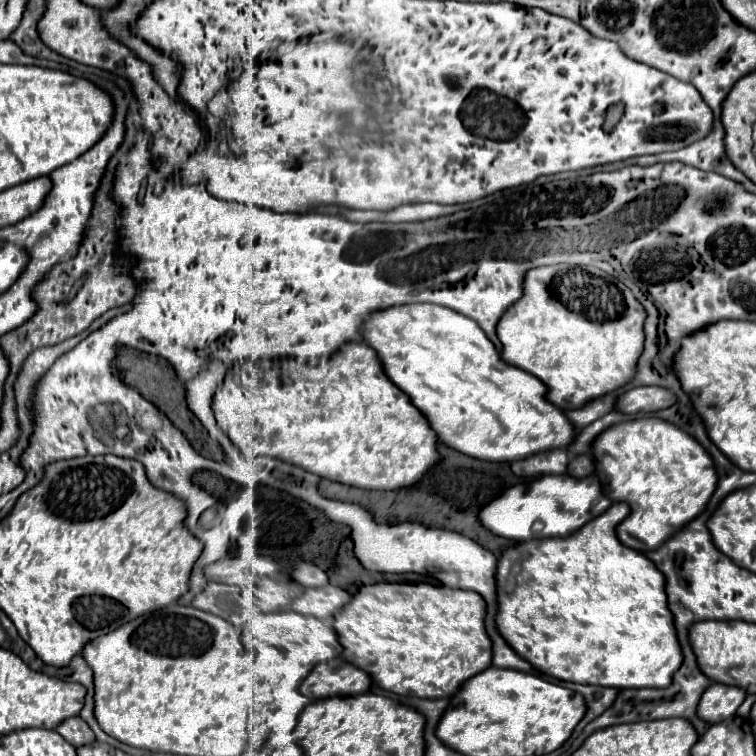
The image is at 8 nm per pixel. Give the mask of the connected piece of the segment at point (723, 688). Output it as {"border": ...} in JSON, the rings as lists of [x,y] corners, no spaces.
{"border":[[[714,682],[704,690],[704,696],[700,698],[696,714],[708,724],[714,724],[728,716],[734,716],[738,706],[744,702],[744,698],[746,698],[744,690]]]}

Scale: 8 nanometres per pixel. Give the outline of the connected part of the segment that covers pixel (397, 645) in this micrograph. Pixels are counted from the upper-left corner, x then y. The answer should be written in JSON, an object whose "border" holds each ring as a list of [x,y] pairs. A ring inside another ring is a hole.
{"border":[[[368,584],[354,596],[352,604],[334,616],[332,628],[340,636],[344,648],[342,658],[370,674],[372,682],[382,690],[400,696],[418,698],[450,698],[464,680],[486,670],[492,664],[492,642],[484,632],[484,600],[472,590],[454,590],[432,584]]]}

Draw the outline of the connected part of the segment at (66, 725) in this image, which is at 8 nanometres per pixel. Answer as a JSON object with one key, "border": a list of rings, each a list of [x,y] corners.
{"border":[[[74,716],[74,718],[68,718],[64,720],[56,732],[66,740],[70,742],[72,746],[84,746],[84,744],[90,744],[94,740],[94,734],[92,730],[88,728],[88,724],[80,718],[80,716]]]}

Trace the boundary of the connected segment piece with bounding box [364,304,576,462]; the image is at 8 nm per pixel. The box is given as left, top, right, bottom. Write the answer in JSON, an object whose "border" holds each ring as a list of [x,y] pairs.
{"border":[[[400,304],[396,308],[384,308],[364,320],[364,342],[380,356],[390,382],[426,416],[438,438],[458,452],[476,456],[478,460],[514,462],[542,450],[568,446],[574,440],[574,426],[560,408],[544,398],[544,384],[536,376],[528,376],[528,372],[506,364],[480,326],[460,312],[438,304]]]}

